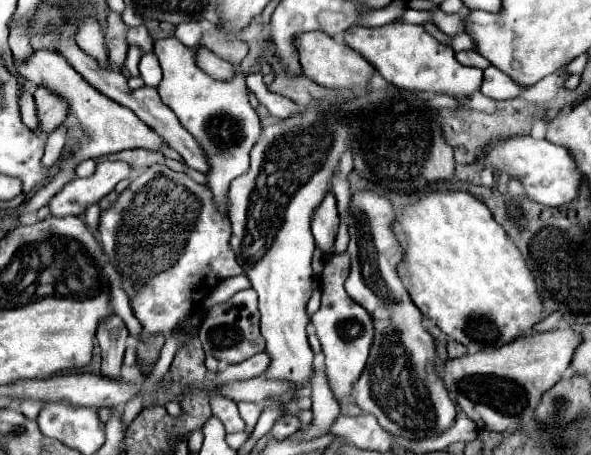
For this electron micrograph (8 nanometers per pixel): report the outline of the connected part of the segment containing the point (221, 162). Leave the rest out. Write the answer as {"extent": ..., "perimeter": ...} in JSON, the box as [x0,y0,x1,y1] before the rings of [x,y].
{"extent":[155,37,261,213],"perimeter":[[[177,37],[157,39],[155,55],[163,69],[163,81],[159,85],[159,95],[169,105],[181,125],[201,143],[203,151],[213,163],[213,171],[207,175],[207,187],[213,191],[213,199],[219,211],[227,213],[225,191],[229,183],[249,169],[249,151],[261,133],[259,117],[249,105],[249,89],[245,83],[245,73],[235,73],[229,81],[219,81],[207,75],[197,65],[197,49],[185,47]]]}

